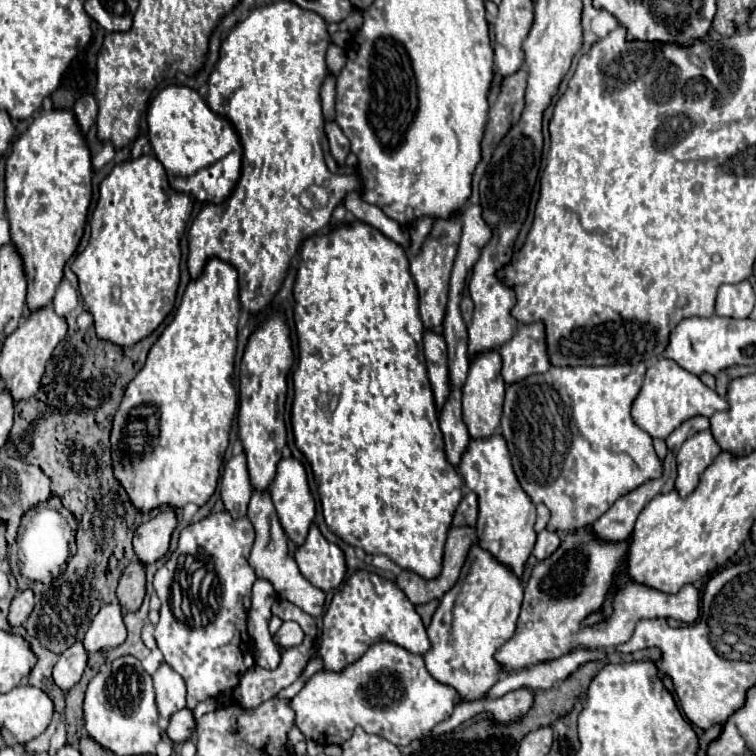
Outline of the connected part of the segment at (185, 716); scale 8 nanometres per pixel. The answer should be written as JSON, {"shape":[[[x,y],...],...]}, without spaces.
{"shape":[[[183,708],[175,712],[167,724],[167,736],[173,742],[185,742],[187,738],[191,738],[195,730],[197,730],[197,722],[195,722],[191,708]]]}

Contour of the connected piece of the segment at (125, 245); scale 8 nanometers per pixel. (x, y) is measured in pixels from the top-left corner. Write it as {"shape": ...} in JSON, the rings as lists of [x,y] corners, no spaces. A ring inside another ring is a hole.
{"shape":[[[155,156],[117,164],[101,182],[89,244],[71,264],[101,340],[121,348],[135,346],[157,330],[173,310],[179,286],[179,242],[191,208],[191,198],[169,186],[165,170],[161,176],[161,162]]]}

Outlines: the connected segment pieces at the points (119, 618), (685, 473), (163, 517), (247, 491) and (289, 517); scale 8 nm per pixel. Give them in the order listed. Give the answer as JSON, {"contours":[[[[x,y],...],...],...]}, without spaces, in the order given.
{"contours":[[[[111,602],[99,610],[99,614],[93,618],[91,628],[87,630],[83,638],[83,646],[89,654],[97,650],[113,650],[121,646],[127,638],[127,628],[123,624],[123,612],[117,602]]],[[[709,430],[697,432],[695,436],[687,438],[677,452],[677,482],[675,488],[681,498],[687,498],[701,478],[701,474],[715,462],[721,454],[721,448],[713,440]]],[[[165,510],[137,528],[133,538],[133,550],[135,550],[135,556],[141,558],[143,566],[153,564],[167,554],[169,540],[175,526],[177,526],[175,512]]],[[[245,454],[233,456],[225,464],[225,472],[221,478],[221,500],[225,510],[233,514],[233,518],[247,516],[247,504],[253,494],[253,486],[249,482]]],[[[295,458],[281,460],[277,466],[277,476],[275,476],[273,484],[269,486],[269,494],[271,494],[271,500],[275,504],[275,510],[277,510],[277,516],[281,520],[285,534],[293,540],[295,546],[301,546],[301,542],[305,542],[305,534],[309,532],[309,526],[315,518],[315,502],[313,502],[313,496],[309,492],[307,474],[305,474],[303,464],[297,462]]]]}

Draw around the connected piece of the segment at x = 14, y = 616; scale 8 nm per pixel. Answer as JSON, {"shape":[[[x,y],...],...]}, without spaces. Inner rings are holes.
{"shape":[[[31,590],[17,592],[17,596],[13,598],[11,608],[9,608],[9,616],[7,616],[9,624],[11,626],[21,626],[29,618],[29,614],[33,610],[33,604],[35,604],[35,594]]]}

